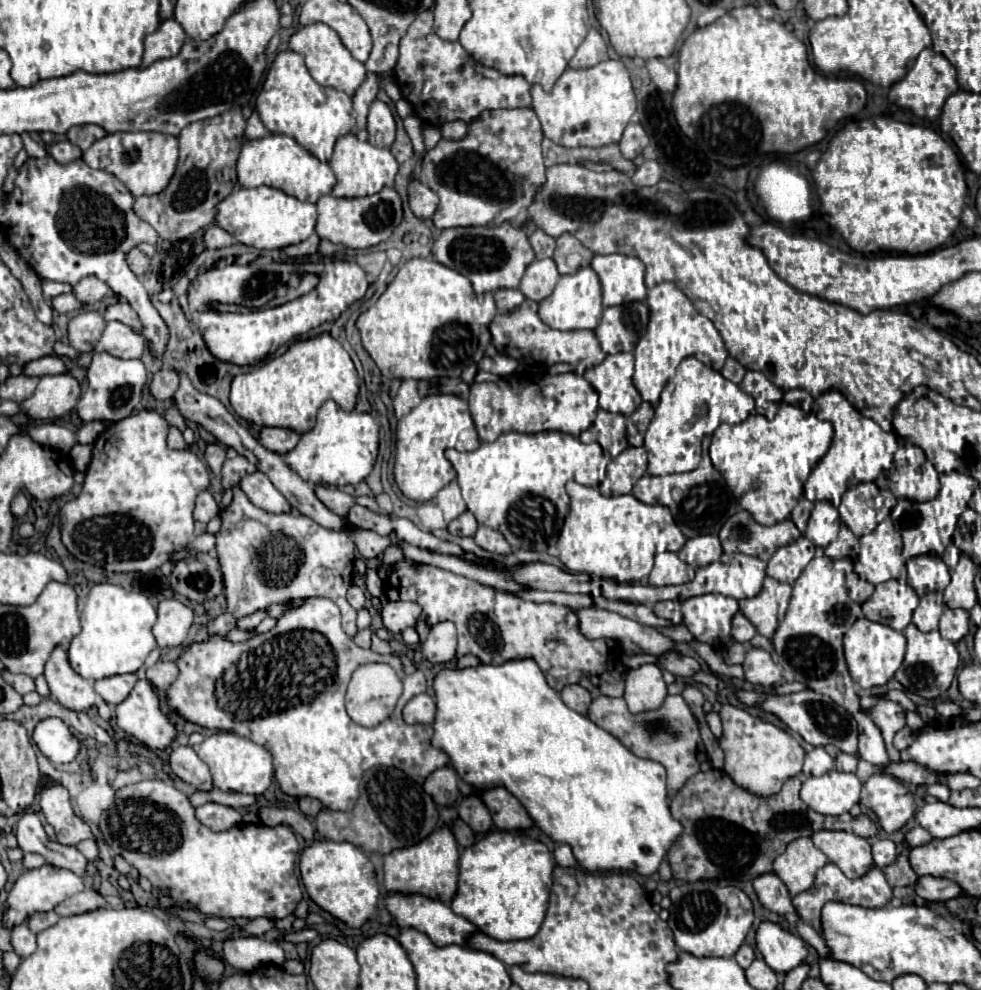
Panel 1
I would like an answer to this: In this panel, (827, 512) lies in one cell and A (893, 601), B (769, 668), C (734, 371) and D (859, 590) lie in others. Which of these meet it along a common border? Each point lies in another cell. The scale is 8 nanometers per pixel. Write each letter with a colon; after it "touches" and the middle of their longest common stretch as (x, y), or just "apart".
A: apart
B: apart
C: apart
D: apart

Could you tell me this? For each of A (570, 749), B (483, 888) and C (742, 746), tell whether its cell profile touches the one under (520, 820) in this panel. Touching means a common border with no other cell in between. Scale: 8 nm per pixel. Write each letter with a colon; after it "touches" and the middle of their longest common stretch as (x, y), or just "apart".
A: touches (515, 797)
B: touches (510, 831)
C: apart

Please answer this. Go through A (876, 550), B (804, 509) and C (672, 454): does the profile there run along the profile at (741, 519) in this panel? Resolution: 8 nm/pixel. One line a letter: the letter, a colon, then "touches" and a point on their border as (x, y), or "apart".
A: apart
B: touches (795, 525)
C: apart

